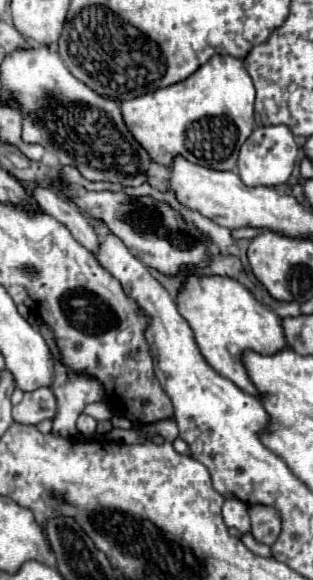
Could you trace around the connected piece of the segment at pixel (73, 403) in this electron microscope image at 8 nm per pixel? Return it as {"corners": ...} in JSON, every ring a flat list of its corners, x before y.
{"corners":[[35,321,33,327,43,335,45,343,47,343,49,349,51,349,51,357,53,357,53,383,51,383,51,391,53,391,53,395,55,395,55,399,57,399,57,415,55,415,55,419,53,419,53,429,51,429,51,433,53,433,53,435,61,435,61,437,75,437,75,435,77,435,75,423,77,423,77,417,81,415,81,411,85,409,85,405,103,399,101,383,99,383,97,379,71,373,71,371,61,363,61,357,59,357,57,345,55,345,55,341,53,341,51,329,49,329,45,323,41,323,41,321]]}

